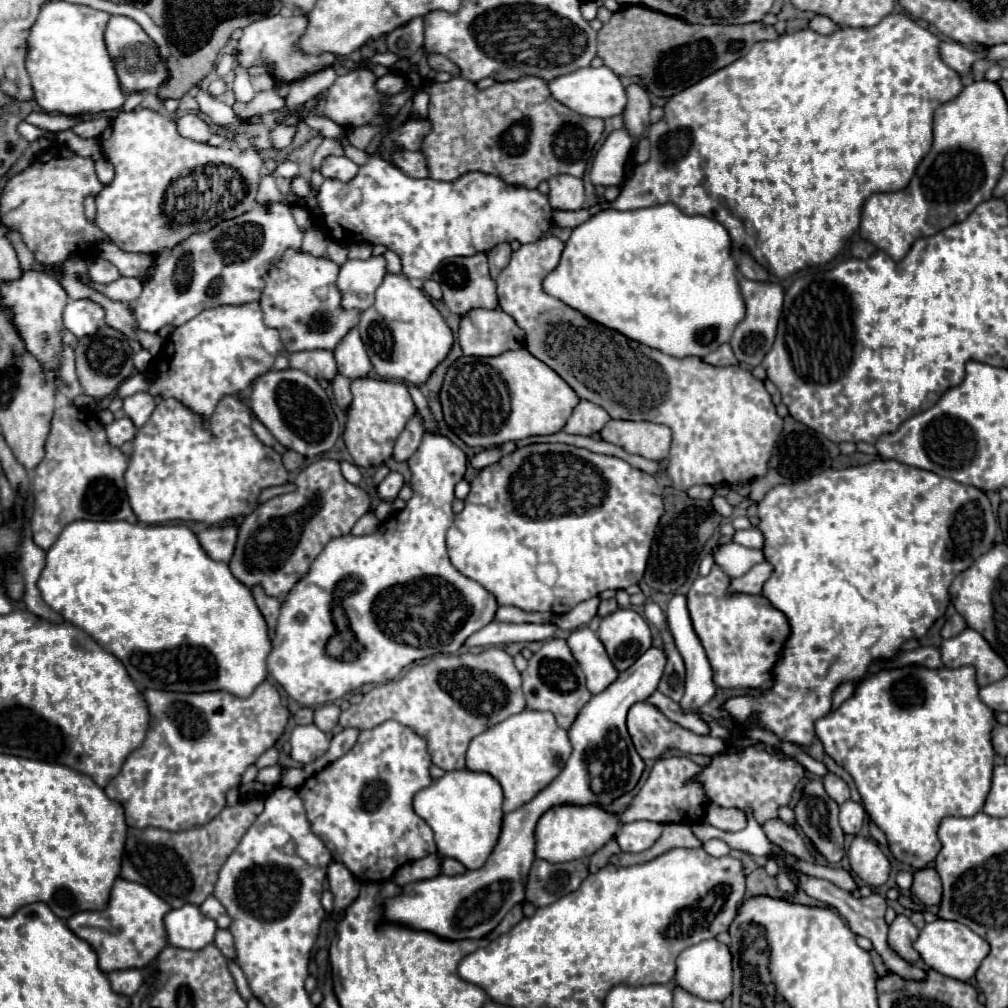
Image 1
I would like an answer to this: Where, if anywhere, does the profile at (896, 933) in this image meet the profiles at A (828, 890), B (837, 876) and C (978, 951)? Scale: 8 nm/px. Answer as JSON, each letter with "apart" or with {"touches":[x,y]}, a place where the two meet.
{"A":{"touches":[897,952]},"B":"apart","C":{"touches":[915,948]}}

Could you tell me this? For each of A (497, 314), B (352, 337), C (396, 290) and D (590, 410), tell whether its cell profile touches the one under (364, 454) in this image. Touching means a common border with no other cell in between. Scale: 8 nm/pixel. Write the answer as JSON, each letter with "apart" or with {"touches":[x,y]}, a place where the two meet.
{"A":"apart","B":{"touches":[361,376]},"C":{"touches":[392,379]},"D":"apart"}

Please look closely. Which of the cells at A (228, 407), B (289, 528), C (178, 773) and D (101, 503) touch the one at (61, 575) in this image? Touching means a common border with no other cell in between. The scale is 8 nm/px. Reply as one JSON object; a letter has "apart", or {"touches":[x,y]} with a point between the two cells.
{"A":{"touches":[163,523]},"B":{"touches":[237,578]},"C":{"touches":[207,690]},"D":{"touches":[92,520]}}

